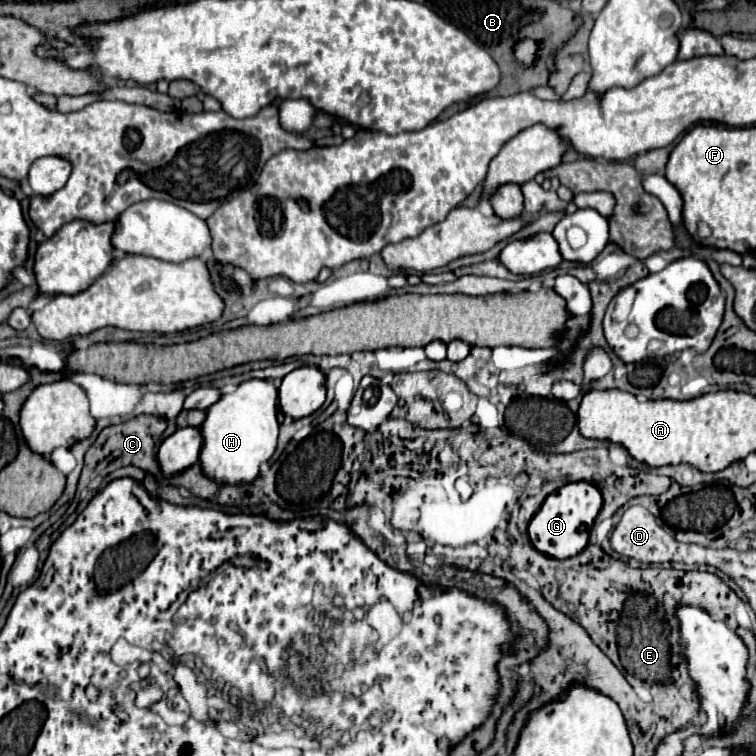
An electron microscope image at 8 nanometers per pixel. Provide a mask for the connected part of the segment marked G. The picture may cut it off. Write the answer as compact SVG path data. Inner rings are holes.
M588 481L566 483L564 487L560 487L552 495L548 495L546 501L542 503L540 511L534 515L534 519L528 527L532 545L540 553L554 557L554 559L568 559L568 557L578 555L588 545L588 531L590 531L596 515L600 513L602 501L604 499L602 499L602 493L598 491L598 487Z

